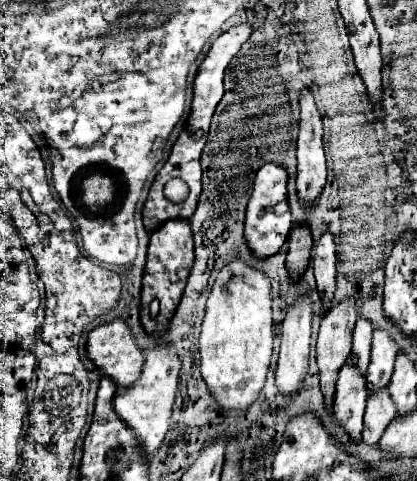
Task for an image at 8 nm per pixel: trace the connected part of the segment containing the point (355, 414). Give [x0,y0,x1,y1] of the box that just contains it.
[334,358,368,440]

